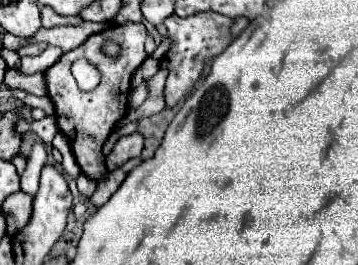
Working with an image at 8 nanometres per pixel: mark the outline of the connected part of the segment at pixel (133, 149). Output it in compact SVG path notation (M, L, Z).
M132 133L132 135L124 135L116 141L114 149L110 151L110 155L106 157L106 169L114 171L116 167L124 165L128 159L132 157L140 157L140 151L144 147L144 137L140 133Z

